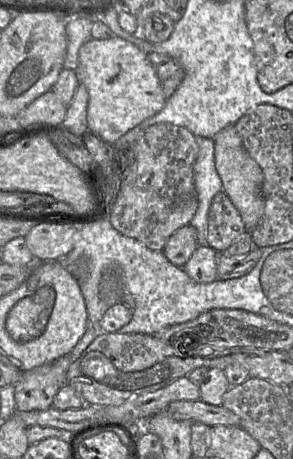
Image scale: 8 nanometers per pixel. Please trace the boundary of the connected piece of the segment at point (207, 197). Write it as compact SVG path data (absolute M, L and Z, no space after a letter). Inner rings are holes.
M196 137L196 141L199 151L193 165L193 173L198 207L190 225L197 231L199 245L207 245L207 221L210 203L217 193L223 192L223 187L215 168L213 139Z

